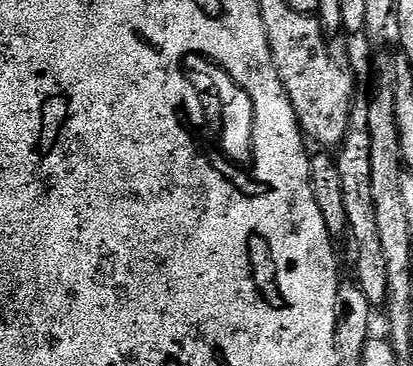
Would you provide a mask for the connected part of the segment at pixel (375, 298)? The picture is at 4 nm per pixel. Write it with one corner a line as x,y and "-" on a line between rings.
357,98
353,102
346,137
340,143
335,161
342,181
342,200
346,207
346,221
348,222
346,235
347,238
352,238
352,243
356,246
354,282
362,289
362,293
366,293
366,301
372,304
373,308
380,309
385,306
388,298
388,278
386,277
386,257
382,257
382,241
378,241
378,217
374,217
374,185
370,185
370,113
368,104
367,98

